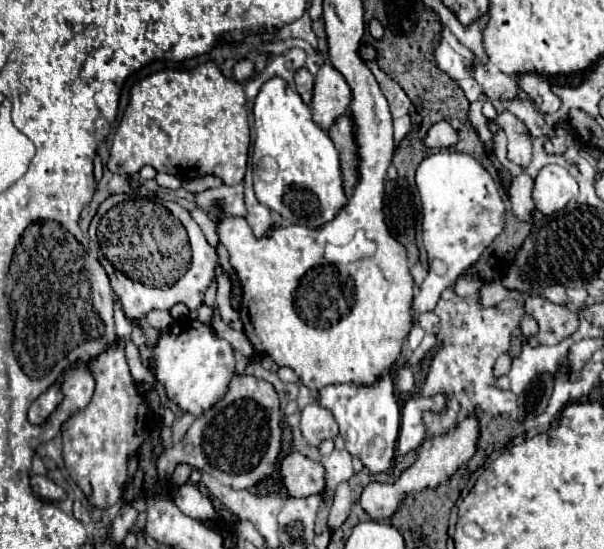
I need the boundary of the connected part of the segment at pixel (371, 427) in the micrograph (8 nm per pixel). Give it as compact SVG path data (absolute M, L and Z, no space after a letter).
M401 360L395 366L379 376L379 380L371 386L357 386L357 384L339 384L339 386L325 386L317 390L319 404L333 412L339 434L345 438L345 450L363 462L363 466L371 474L387 472L391 468L395 456L395 442L399 432L399 406L393 396L393 372L401 366Z

